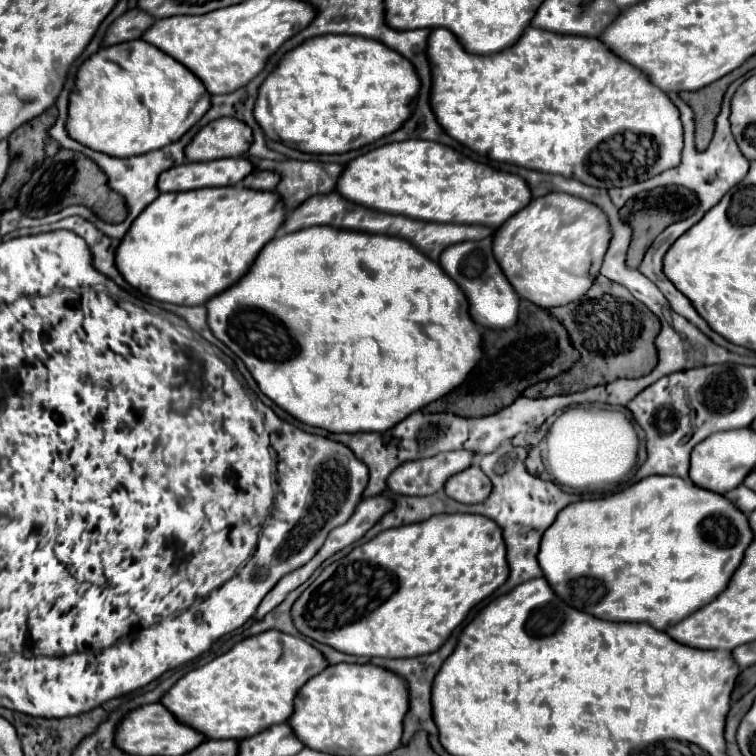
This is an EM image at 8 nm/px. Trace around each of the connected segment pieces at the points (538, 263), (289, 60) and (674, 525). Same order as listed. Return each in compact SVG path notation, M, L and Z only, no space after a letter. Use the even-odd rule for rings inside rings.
M548 193L532 199L496 229L492 253L522 299L538 307L558 307L578 301L590 289L608 247L608 237L606 215L596 205L566 193Z
M320 35L284 53L276 69L260 85L254 117L266 137L274 139L274 135L278 135L304 153L346 153L396 131L412 115L412 101L416 99L418 85L410 61L378 41L352 35Z
M652 475L610 497L564 507L544 533L538 563L556 597L570 607L604 621L648 623L664 631L726 589L750 543L752 531L746 515L726 497L700 489L690 479Z

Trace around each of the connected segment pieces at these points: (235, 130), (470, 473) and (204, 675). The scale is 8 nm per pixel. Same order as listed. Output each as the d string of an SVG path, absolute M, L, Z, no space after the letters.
M222 117L202 127L186 145L188 161L214 161L222 157L240 157L252 145L252 131L234 117Z
M470 465L468 469L452 475L446 481L444 491L454 501L472 505L472 503L482 503L490 495L492 483L478 465Z
M264 631L260 635L242 639L230 651L216 657L214 661L186 673L178 679L160 699L160 703L184 725L196 729L206 739L246 739L272 725L288 721L292 715L292 701L298 689L322 669L326 661L318 649L306 643L302 637L292 637L280 631Z

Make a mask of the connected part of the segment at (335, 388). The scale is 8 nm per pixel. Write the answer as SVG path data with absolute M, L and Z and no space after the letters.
M308 227L304 231L270 239L262 247L260 257L256 257L256 263L252 263L252 267L246 271L244 279L228 287L228 291L222 291L220 295L212 297L206 303L206 309L208 309L210 331L234 355L238 355L244 361L254 381L258 383L260 391L294 419L312 427L326 429L330 433L356 433L356 431L384 433L392 429L392 425L400 423L410 413L422 409L424 405L440 399L442 395L458 387L466 379L466 375L474 369L474 365L482 355L480 331L468 317L468 303L464 301L464 295L458 289L458 285L440 269L438 263L420 255L420 251L412 247L412 243L390 235L338 231L332 227Z

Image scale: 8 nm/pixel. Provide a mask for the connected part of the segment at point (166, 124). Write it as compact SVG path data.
M142 39L102 47L76 71L66 131L80 145L112 155L134 157L178 141L206 111L210 93L184 65Z

